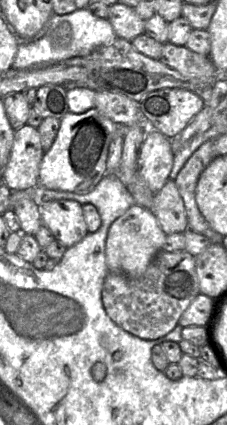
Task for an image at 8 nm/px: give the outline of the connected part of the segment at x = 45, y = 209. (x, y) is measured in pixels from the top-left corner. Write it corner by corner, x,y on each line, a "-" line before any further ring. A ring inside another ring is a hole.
52,200
39,205
42,224
56,240
69,248
80,242
87,234
82,205
75,200

